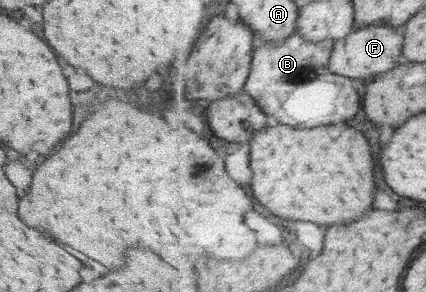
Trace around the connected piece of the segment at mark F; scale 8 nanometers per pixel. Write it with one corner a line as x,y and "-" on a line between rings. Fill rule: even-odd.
357,28
353,30
352,36
340,38
336,42
335,52
331,60
331,68
342,76
350,78
362,78
365,81
370,78
390,72
405,62
405,34
398,32
396,28

